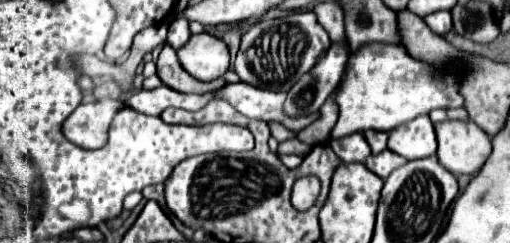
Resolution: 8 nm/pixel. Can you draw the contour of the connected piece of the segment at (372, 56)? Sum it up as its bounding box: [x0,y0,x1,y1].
[332,44,464,132]

